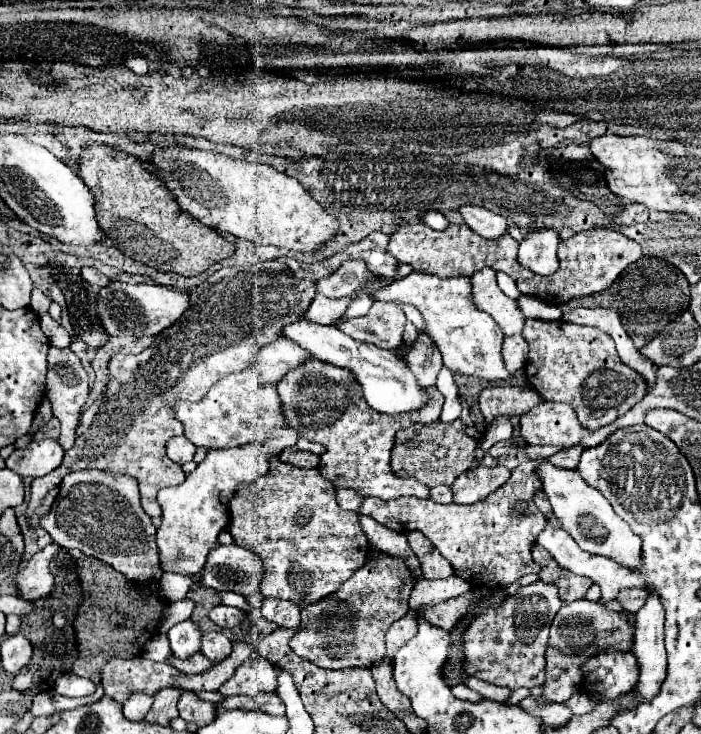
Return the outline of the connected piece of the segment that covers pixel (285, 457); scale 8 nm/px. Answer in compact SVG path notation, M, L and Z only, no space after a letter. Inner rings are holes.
M290 446L290 448L284 448L280 452L280 460L282 462L290 462L294 466L300 466L300 468L316 468L320 458L314 456L314 454L308 454L308 452L302 452L298 450L296 446Z

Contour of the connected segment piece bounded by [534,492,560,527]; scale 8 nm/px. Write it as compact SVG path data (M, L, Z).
M538 492L536 496L534 496L534 502L536 502L537 508L552 521L553 525L556 527L560 527L560 524L553 513L551 504L544 492Z

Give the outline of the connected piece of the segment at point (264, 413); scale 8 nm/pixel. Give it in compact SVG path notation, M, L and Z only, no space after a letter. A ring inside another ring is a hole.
M280 336L274 342L262 346L256 364L244 368L242 372L220 378L200 402L178 400L174 406L174 418L182 422L184 436L196 446L234 448L252 442L264 442L272 438L272 430L290 428L282 412L282 402L278 398L276 384L282 380L284 374L296 370L312 358L314 356L302 346L298 346L294 340Z

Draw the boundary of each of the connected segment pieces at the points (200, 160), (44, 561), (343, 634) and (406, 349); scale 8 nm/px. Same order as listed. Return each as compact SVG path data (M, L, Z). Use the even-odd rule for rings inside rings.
M174 144L166 150L156 148L150 166L152 174L166 184L184 212L190 212L196 220L220 232L258 244L314 252L338 230L336 216L328 214L296 178L268 164L234 160L220 152Z
M50 542L44 550L36 552L26 566L16 574L16 584L20 588L20 596L24 600L38 600L52 594L56 580L50 572L50 562L58 554L60 546L56 542Z
M388 556L388 562L382 562L382 566L364 564L334 594L302 608L302 630L290 640L290 648L320 668L374 666L386 656L386 630L408 612L408 596L414 582L410 570L394 556Z
M424 332L418 334L414 344L402 342L396 348L400 360L410 368L420 386L432 386L442 368L442 356L438 356L438 348L432 338L426 338Z

